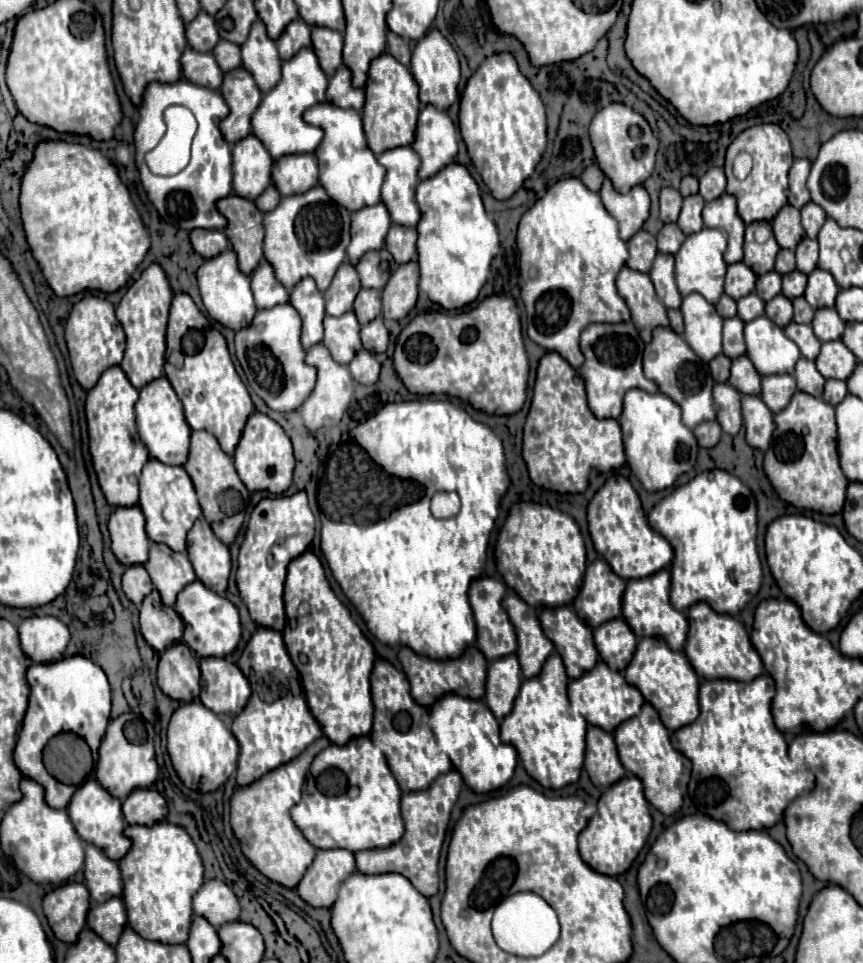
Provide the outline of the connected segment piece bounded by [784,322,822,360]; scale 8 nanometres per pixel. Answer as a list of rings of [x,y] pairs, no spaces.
[[[792,322],[792,324],[788,324],[788,326],[784,328],[784,332],[788,334],[788,338],[790,338],[792,342],[798,344],[798,348],[800,348],[800,352],[802,352],[804,358],[816,360],[816,356],[820,354],[822,342],[820,342],[820,340],[816,338],[816,334],[812,332],[812,326]]]

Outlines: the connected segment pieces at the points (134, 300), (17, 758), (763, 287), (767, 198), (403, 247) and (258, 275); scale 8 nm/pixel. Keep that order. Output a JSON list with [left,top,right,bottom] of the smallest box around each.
[[116,264,172,388],[14,656,110,808],[756,270,782,302],[726,124,794,224],[386,224,418,264],[250,260,290,310]]

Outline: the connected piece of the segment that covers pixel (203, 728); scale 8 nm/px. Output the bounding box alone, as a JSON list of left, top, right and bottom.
[168,700,240,792]

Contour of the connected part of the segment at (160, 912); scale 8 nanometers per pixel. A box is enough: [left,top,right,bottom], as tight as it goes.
[120,820,204,944]

